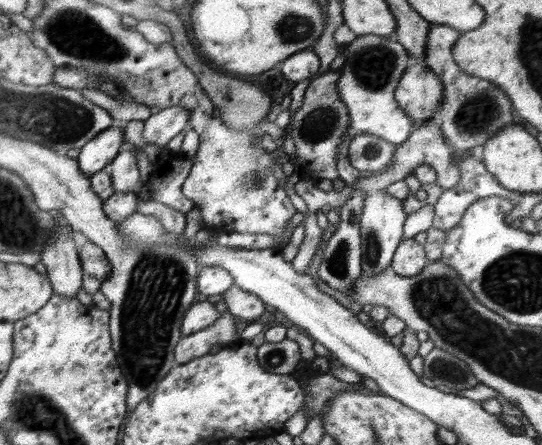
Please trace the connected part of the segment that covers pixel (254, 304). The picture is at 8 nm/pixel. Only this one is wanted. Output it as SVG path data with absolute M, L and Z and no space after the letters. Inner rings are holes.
M232 284L232 287L223 293L221 298L224 299L228 311L238 320L241 318L254 322L266 311L264 301L257 295L240 289L238 285Z

